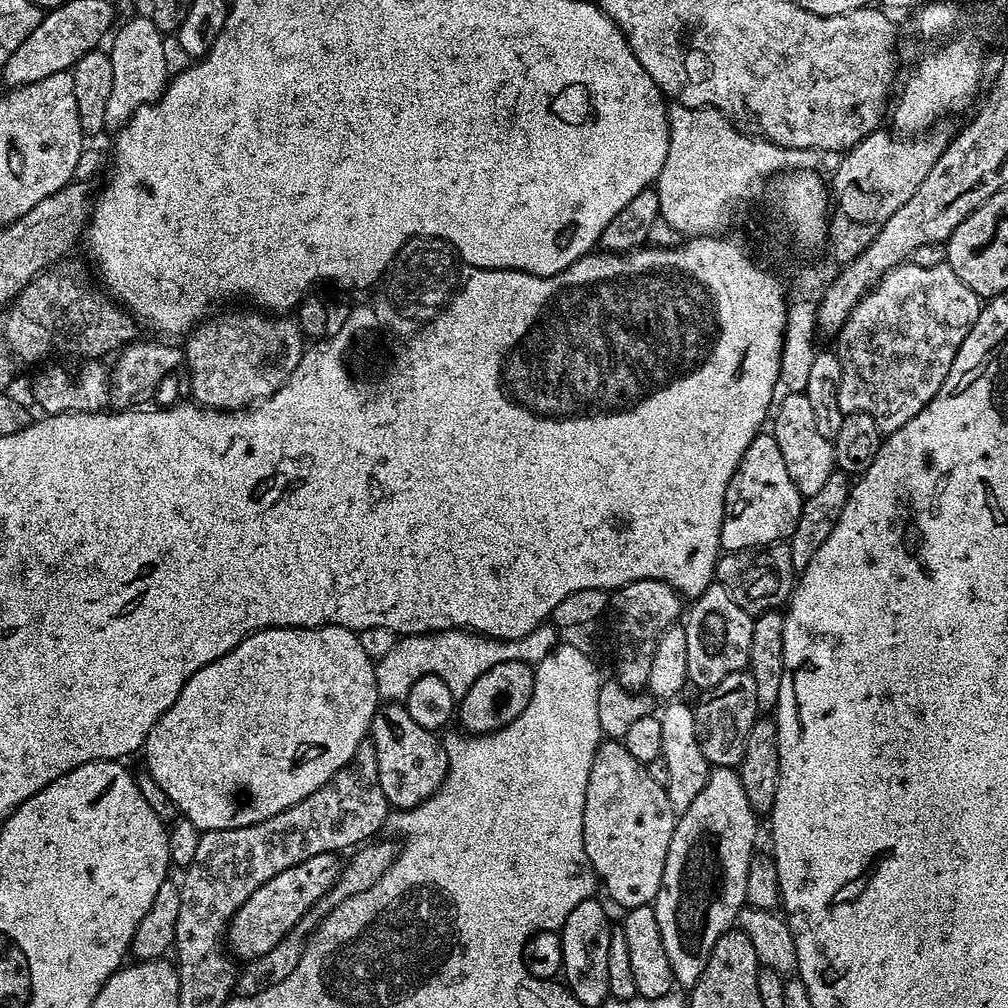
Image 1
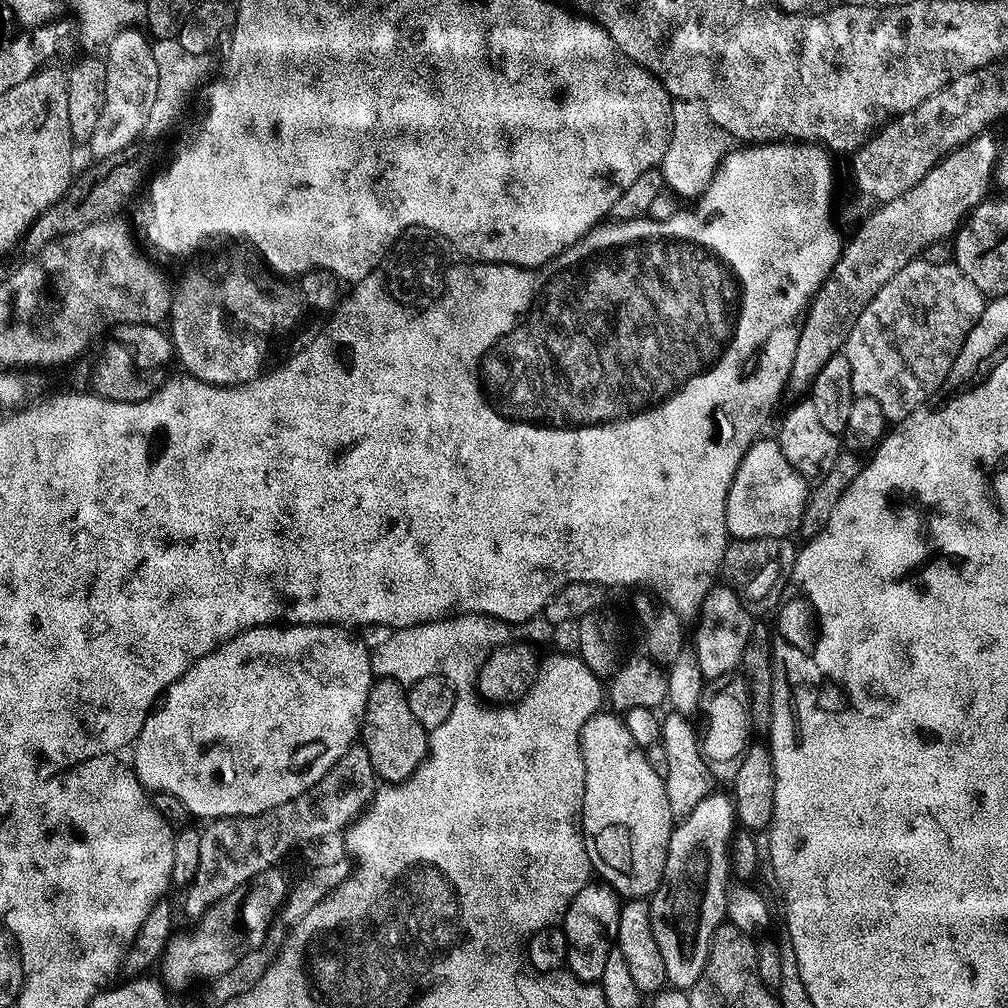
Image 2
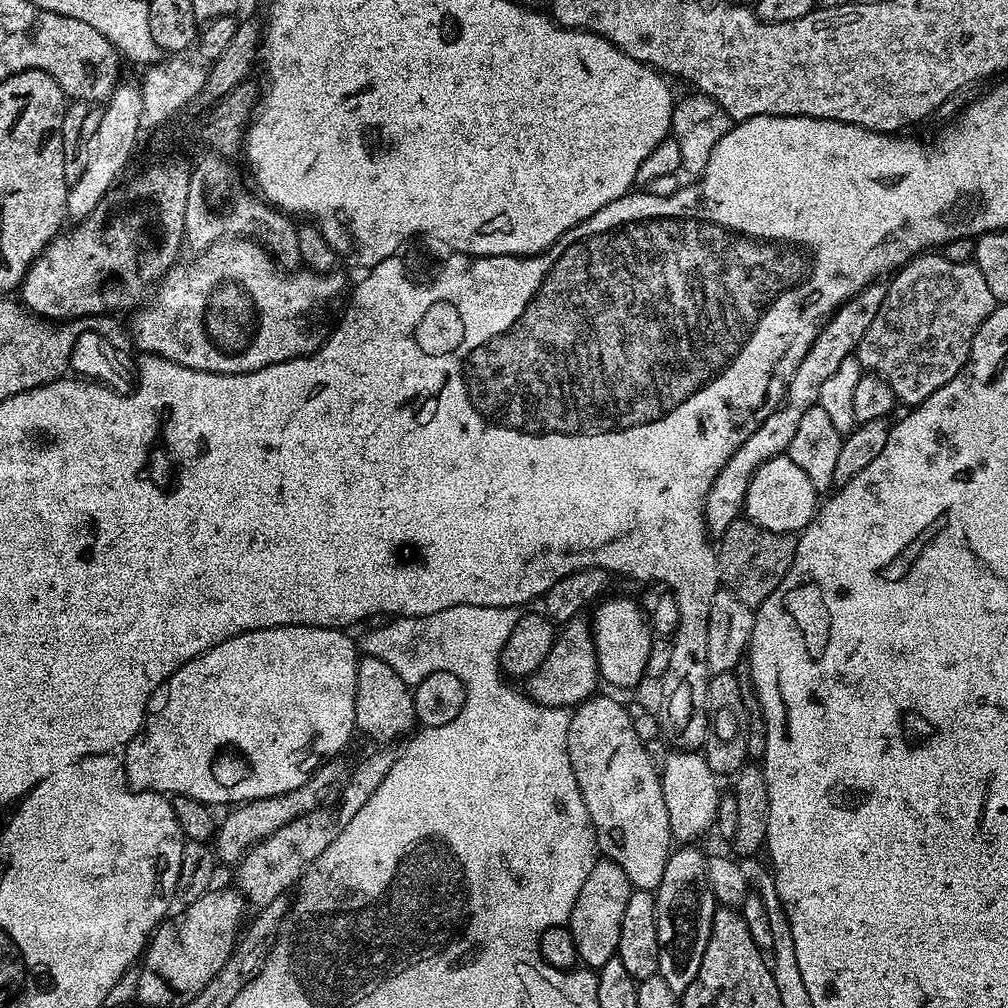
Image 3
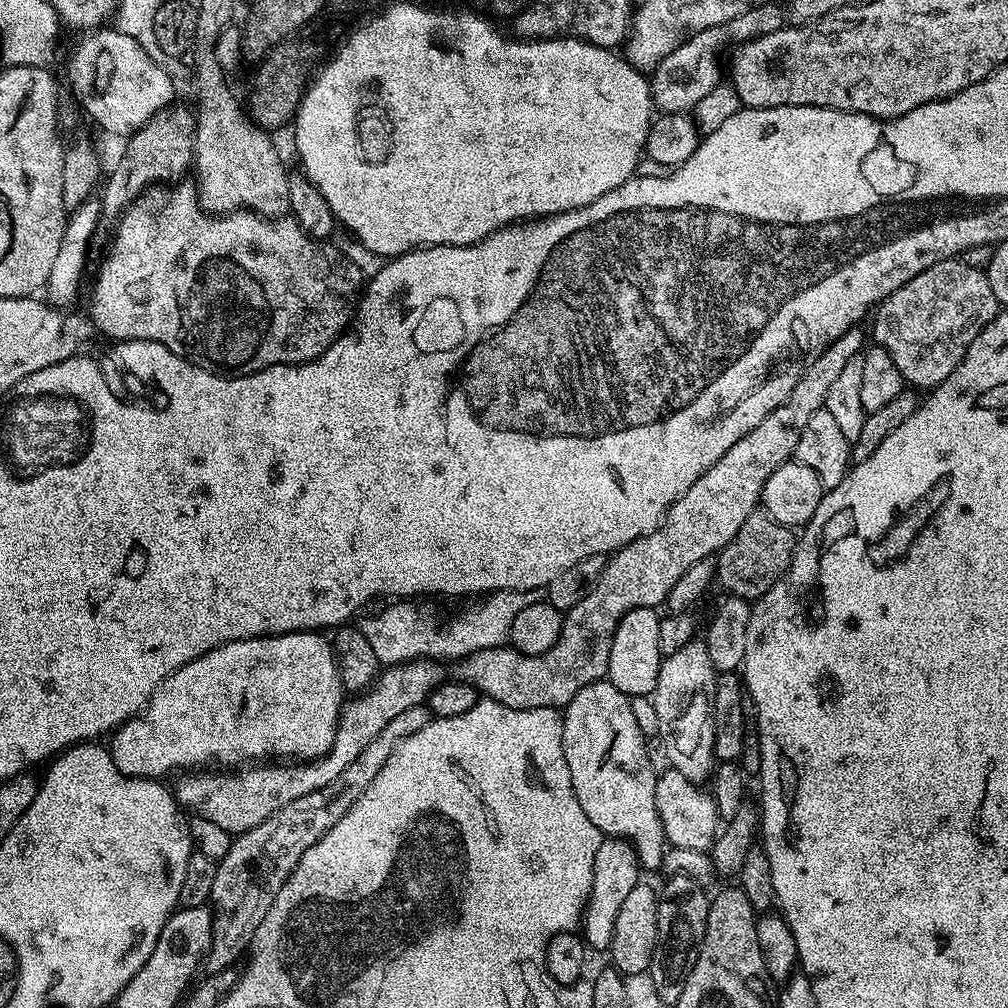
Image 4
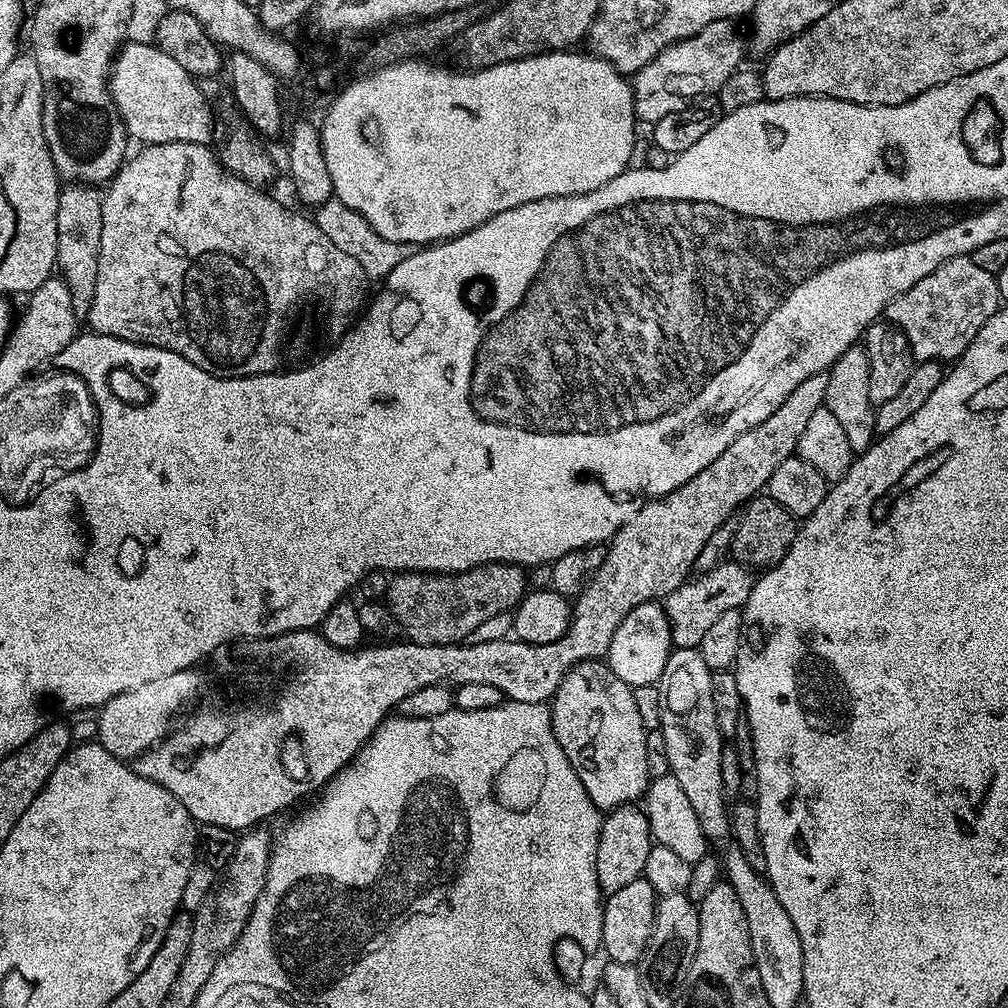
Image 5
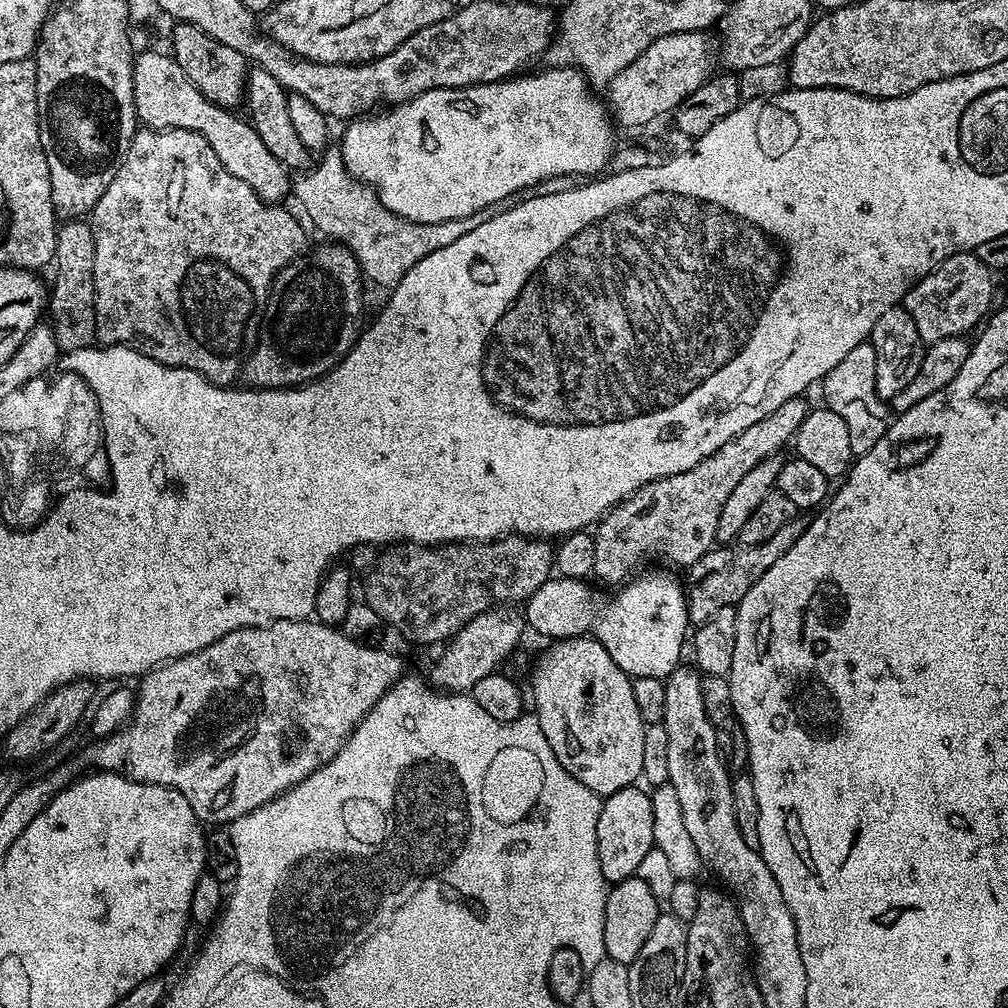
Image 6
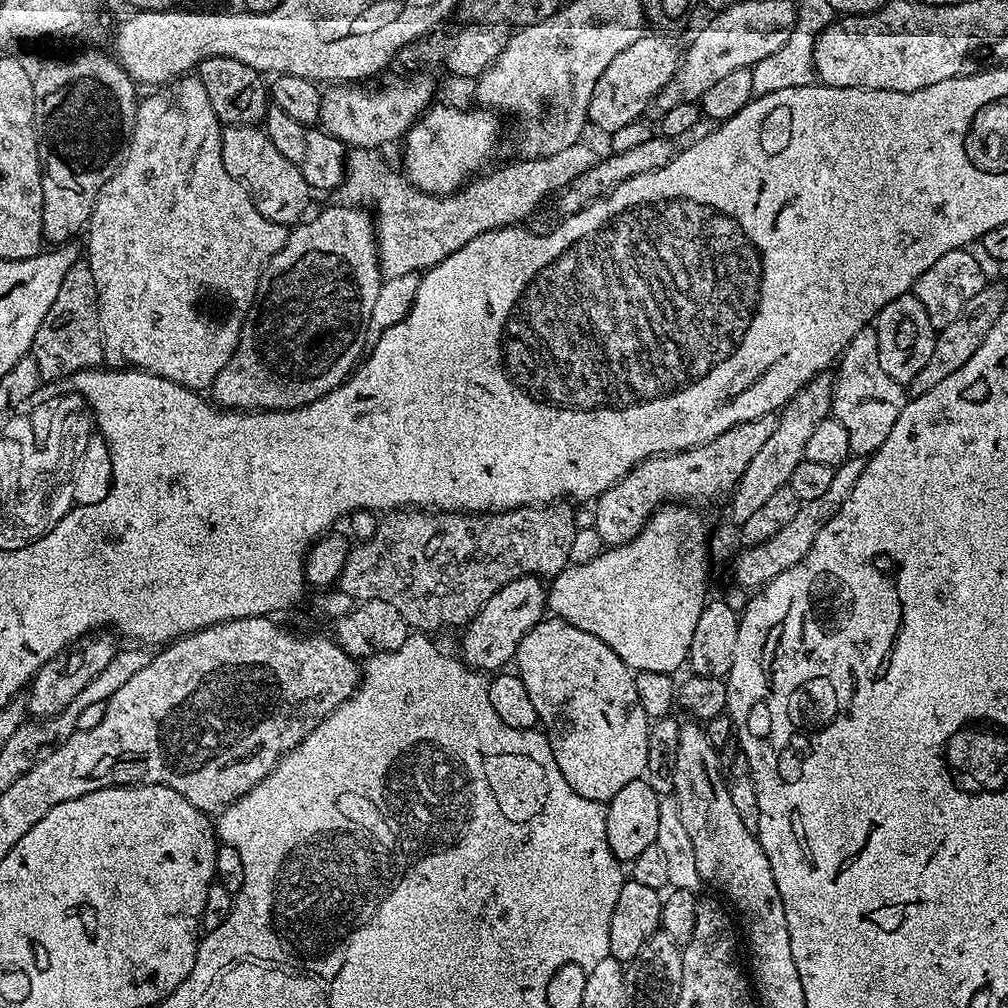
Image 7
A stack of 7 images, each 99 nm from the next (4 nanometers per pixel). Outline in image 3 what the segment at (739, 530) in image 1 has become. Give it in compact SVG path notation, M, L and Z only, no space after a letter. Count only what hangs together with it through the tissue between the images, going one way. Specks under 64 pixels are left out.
M787 454L770 458L750 478L750 486L746 490L743 515L753 524L762 526L771 532L787 532L799 534L807 528L818 511L818 493L814 482L806 478L806 474Z

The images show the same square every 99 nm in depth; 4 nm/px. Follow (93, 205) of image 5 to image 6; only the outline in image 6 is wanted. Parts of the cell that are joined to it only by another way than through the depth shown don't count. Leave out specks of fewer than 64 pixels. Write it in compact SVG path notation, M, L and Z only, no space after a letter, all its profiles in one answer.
M68 218L59 225L56 238L56 254L54 257L54 269L56 277L50 280L50 299L46 308L52 311L50 327L56 336L56 341L61 353L82 350L93 347L96 340L96 291L94 290L94 234L91 223L80 218Z

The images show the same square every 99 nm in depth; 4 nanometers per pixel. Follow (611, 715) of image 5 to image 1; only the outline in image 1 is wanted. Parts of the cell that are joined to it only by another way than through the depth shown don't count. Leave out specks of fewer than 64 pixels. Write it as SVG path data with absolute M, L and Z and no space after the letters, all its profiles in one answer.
M605 739L596 750L596 757L592 763L590 770L590 778L586 786L586 810L584 811L584 841L586 842L586 854L592 863L592 869L596 871L599 883L608 887L608 892L621 904L621 909L627 910L637 908L643 904L652 904L656 899L660 883L662 882L662 870L666 866L666 854L670 850L670 838L676 829L678 814L670 806L670 798L668 797L668 789L650 778L645 765L638 762L638 758L634 758L634 754L630 754L630 750L626 750L623 742Z

